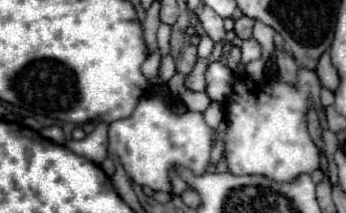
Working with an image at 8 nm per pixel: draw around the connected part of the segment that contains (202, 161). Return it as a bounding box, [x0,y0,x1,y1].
[108,92,212,192]

